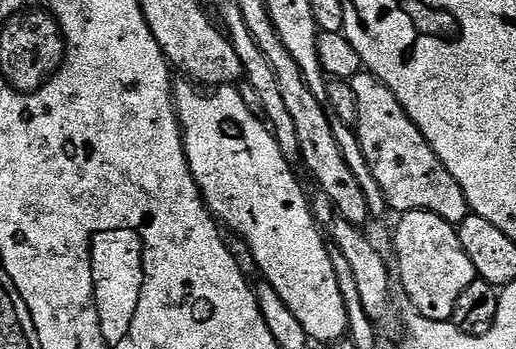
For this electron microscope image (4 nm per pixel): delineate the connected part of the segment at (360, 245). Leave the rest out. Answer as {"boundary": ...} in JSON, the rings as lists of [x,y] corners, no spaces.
{"boundary":[[[315,190],[312,195],[312,210],[315,219],[324,228],[325,234],[328,236],[329,242],[334,243],[337,249],[344,253],[345,259],[348,260],[353,274],[357,280],[357,289],[360,292],[361,304],[367,317],[375,325],[382,325],[382,322],[390,315],[390,275],[392,279],[391,268],[386,263],[384,257],[371,246],[368,241],[365,230],[356,225],[352,225],[352,221],[344,221],[344,217],[340,217],[340,213],[332,205],[332,201],[320,190]]]}

